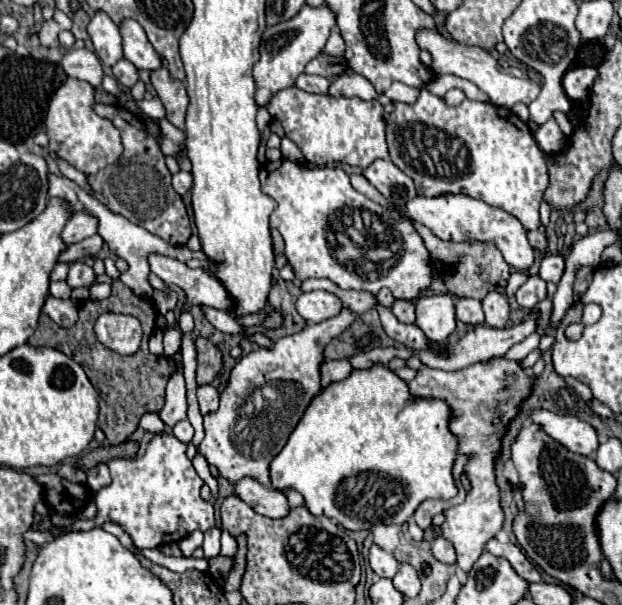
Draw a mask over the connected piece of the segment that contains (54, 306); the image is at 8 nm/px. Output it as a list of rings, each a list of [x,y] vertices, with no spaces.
[[[52,295],[46,297],[46,305],[42,309],[52,321],[56,321],[62,327],[72,327],[78,319],[78,309],[72,301],[64,301],[64,299],[56,299]]]

